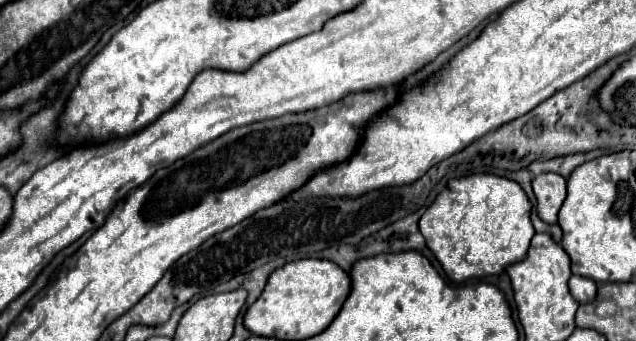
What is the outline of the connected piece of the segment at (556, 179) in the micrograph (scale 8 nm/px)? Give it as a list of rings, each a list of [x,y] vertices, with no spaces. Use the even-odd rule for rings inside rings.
[[[539,174],[533,182],[533,192],[537,198],[539,218],[547,224],[557,222],[557,212],[565,200],[565,178],[559,174]]]

